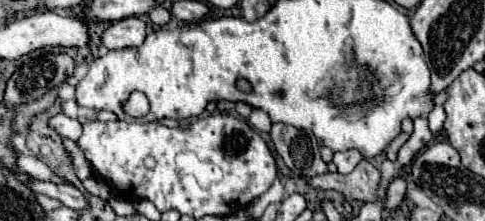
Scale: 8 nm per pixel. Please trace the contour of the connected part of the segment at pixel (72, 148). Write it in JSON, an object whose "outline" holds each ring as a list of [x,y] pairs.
{"outline":[[[64,139],[64,147],[66,147],[66,149],[70,151],[70,155],[72,155],[72,163],[74,163],[74,169],[76,169],[78,179],[84,181],[84,179],[92,177],[92,175],[94,175],[94,167],[92,167],[92,163],[84,157],[82,149],[78,147],[78,143],[74,143],[74,141],[70,141],[70,139]]]}

